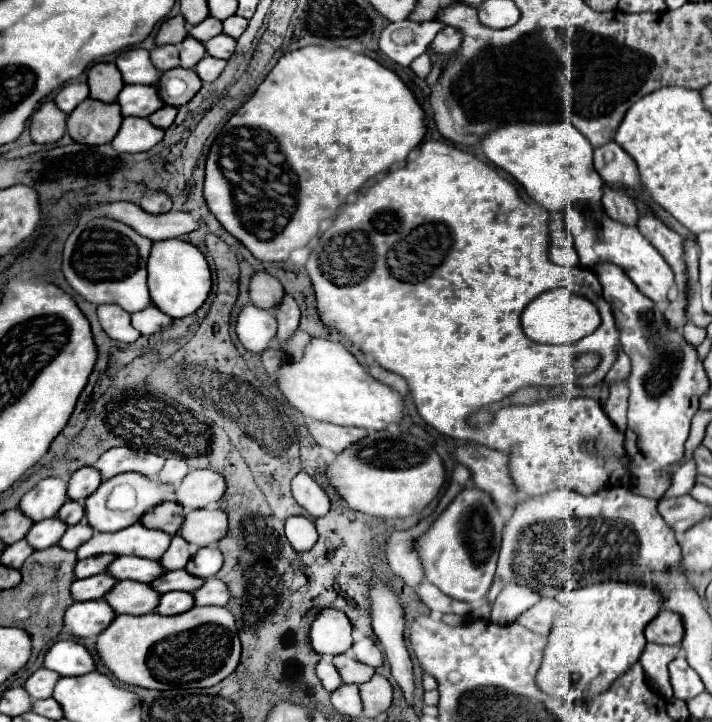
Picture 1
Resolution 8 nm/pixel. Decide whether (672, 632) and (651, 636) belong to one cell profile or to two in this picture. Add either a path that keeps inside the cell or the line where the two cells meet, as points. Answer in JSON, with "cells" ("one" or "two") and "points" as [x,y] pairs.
{"cells":"one","points":[[663,638]]}

